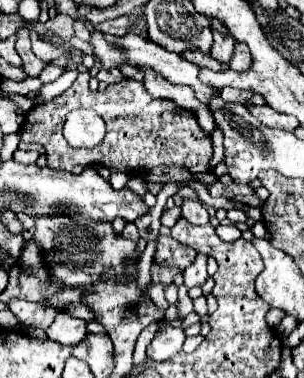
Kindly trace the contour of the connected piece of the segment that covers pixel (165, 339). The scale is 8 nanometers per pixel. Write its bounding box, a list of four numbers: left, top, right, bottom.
[147,324,185,362]

